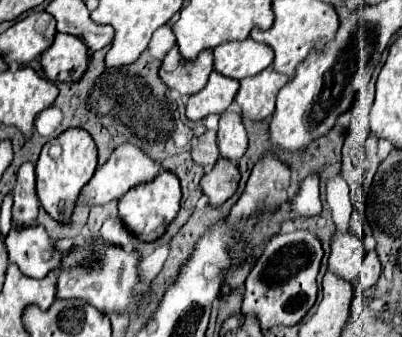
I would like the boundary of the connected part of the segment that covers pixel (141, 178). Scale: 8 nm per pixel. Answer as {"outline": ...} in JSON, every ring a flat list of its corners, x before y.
{"outline":[[120,144,112,152,108,162,96,170,94,178,88,182,88,186,80,194,78,204,90,204,90,194,94,196,94,204,108,204,110,200,120,200,130,188,154,180,158,176,158,172,160,172,160,166,150,156,146,156,138,146,134,146,134,144]]}

